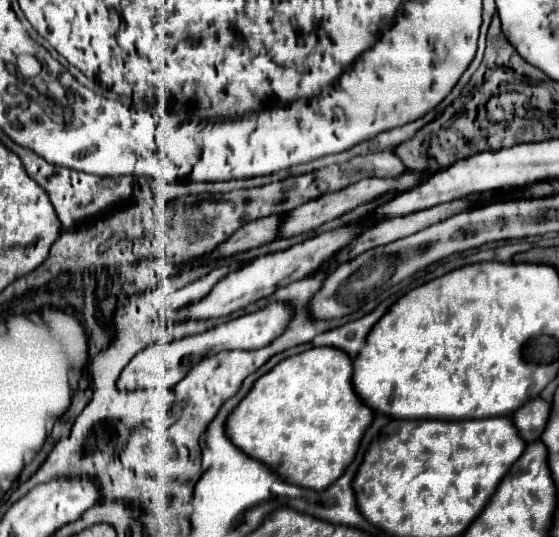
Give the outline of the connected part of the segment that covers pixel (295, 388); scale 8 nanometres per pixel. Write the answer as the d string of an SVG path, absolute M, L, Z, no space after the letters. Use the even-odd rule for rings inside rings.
M310 348L302 354L290 356L254 382L244 400L230 412L232 416L226 420L226 434L238 450L260 460L272 472L282 476L284 482L316 492L326 490L354 460L360 438L374 418L374 412L358 400L350 376L352 360L334 348Z

